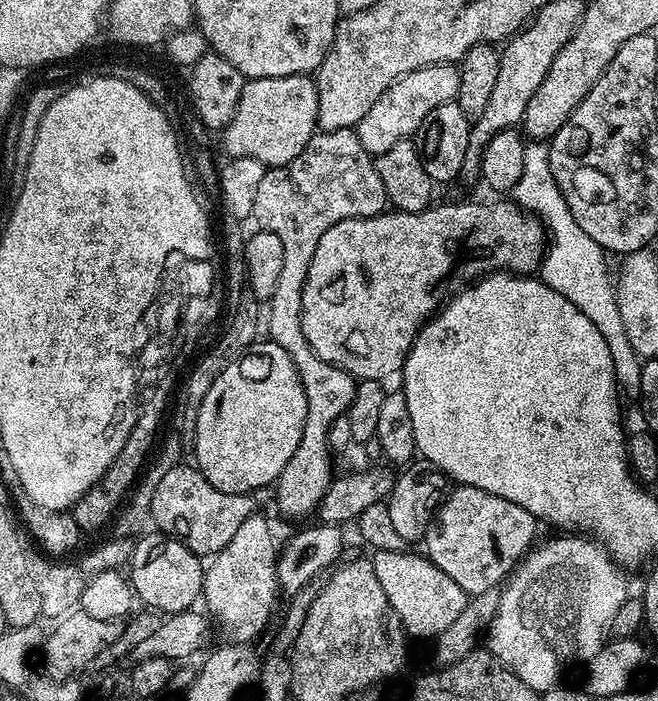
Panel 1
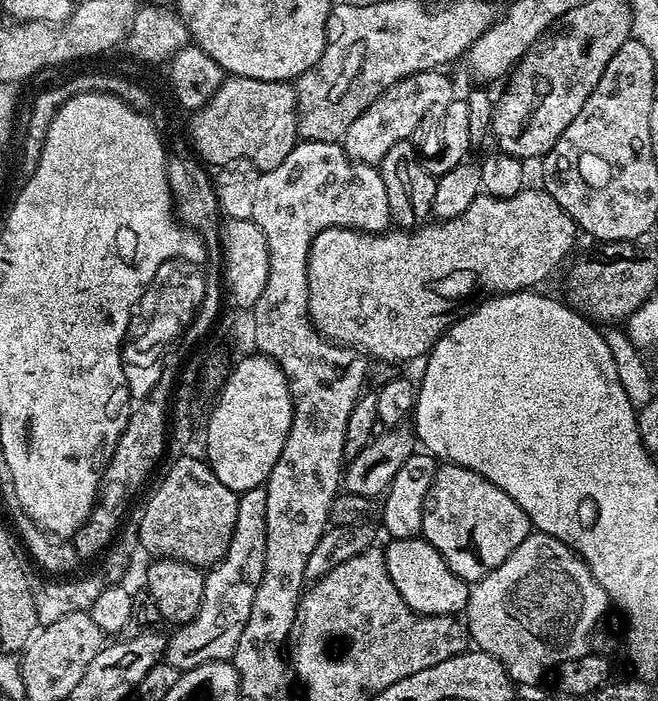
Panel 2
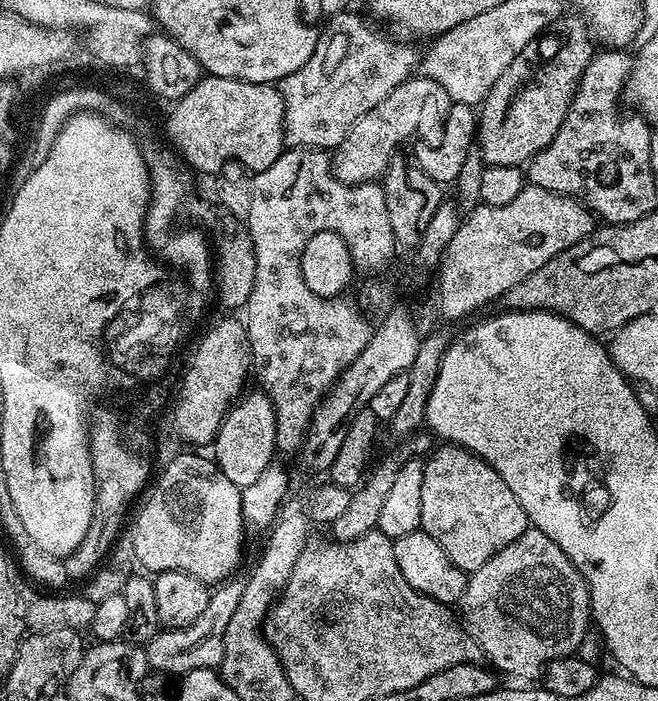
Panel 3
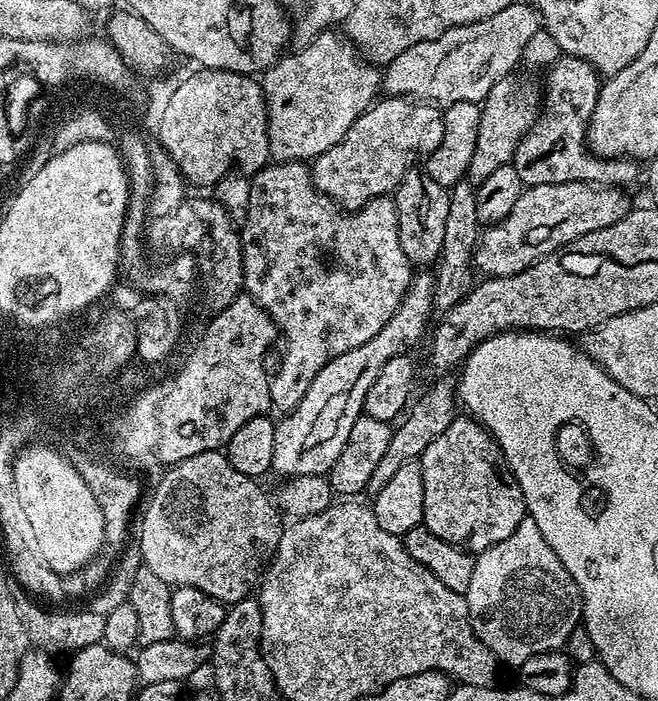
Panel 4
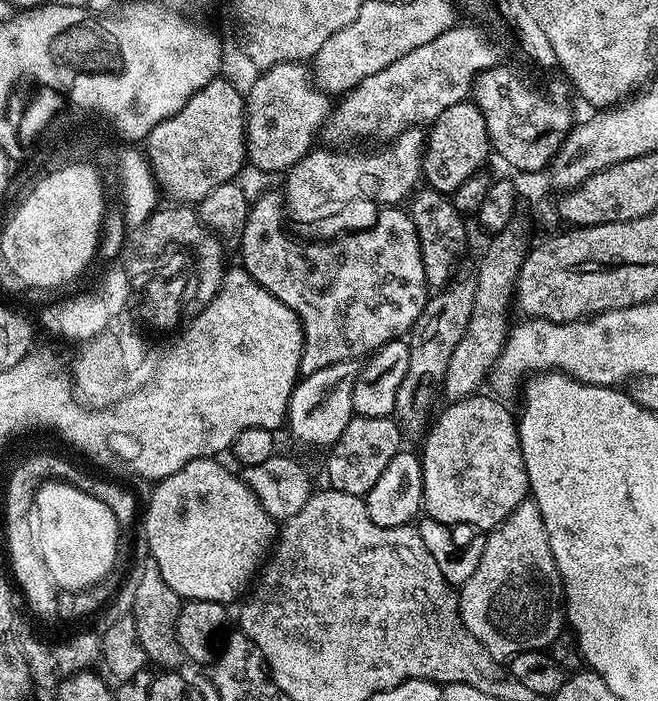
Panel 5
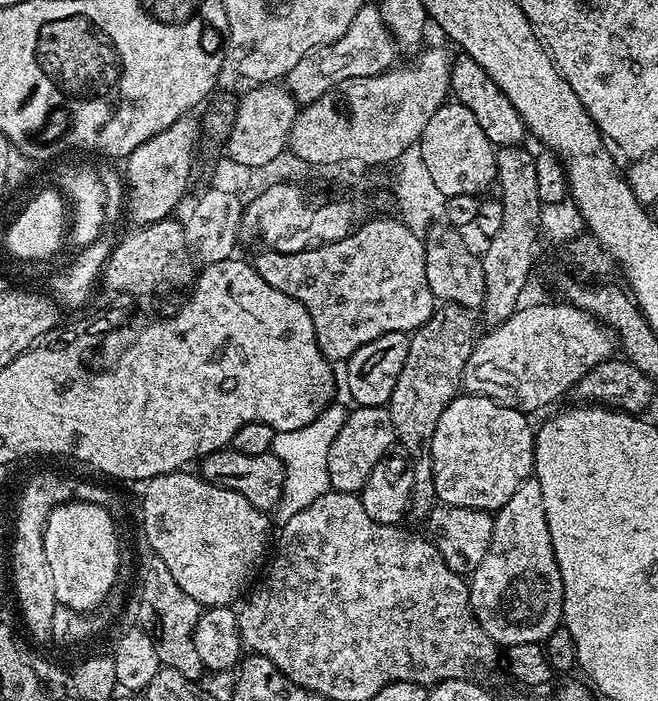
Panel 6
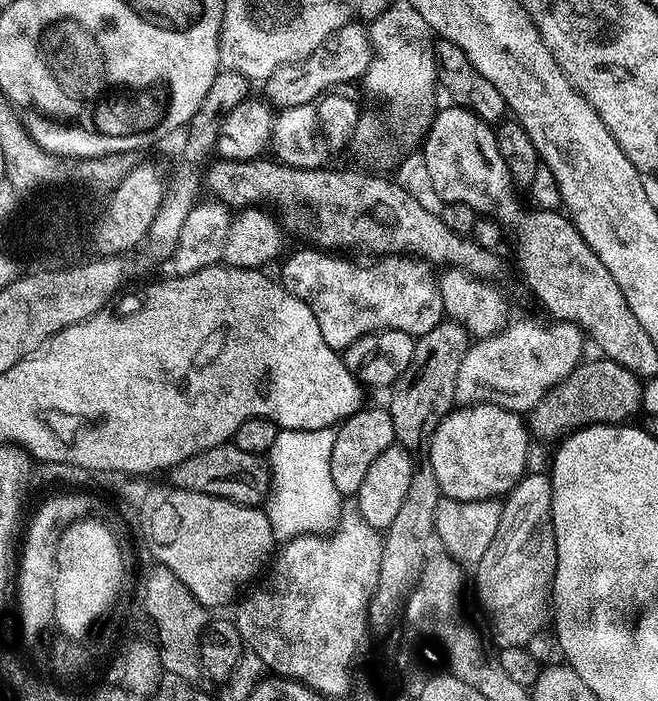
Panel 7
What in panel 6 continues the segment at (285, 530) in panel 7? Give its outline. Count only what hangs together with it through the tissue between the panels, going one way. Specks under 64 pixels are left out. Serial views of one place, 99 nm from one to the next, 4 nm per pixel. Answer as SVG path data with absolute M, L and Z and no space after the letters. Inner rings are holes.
M333 403L320 413L318 419L302 426L298 430L277 432L272 443L271 452L282 462L284 467L284 493L280 496L278 512L287 518L306 510L310 502L322 498L322 494L330 491L328 471L326 470L326 454L330 454L330 442L334 442L338 430L342 430L342 422L346 422L349 409Z

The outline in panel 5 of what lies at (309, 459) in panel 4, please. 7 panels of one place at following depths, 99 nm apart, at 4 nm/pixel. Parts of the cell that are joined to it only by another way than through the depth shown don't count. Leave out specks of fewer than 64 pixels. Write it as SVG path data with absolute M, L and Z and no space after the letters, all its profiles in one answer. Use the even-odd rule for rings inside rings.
M343 360L330 366L322 366L322 370L314 370L297 379L288 403L286 428L292 431L292 436L298 443L324 450L339 438L342 430L346 430L354 415L352 395L359 372L360 364L356 360Z

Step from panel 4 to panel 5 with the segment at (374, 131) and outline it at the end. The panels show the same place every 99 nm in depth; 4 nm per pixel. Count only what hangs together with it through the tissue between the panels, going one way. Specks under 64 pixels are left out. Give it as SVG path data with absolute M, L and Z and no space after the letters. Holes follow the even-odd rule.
M417 126L399 132L373 152L333 150L328 146L307 152L283 177L287 219L296 223L304 238L335 238L369 228L381 208L395 205L399 196L407 197L417 187L416 179L421 179L424 166L425 143L425 129Z

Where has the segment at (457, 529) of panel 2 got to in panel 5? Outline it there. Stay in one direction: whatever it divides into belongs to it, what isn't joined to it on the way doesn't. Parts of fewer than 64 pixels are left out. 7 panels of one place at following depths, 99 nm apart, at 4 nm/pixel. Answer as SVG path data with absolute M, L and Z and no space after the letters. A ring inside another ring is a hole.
M473 394L449 403L448 409L431 421L422 440L424 452L419 453L424 483L422 508L427 516L449 526L469 524L472 528L491 530L499 526L529 495L528 475L520 449L517 417L508 413L506 405L480 395Z

